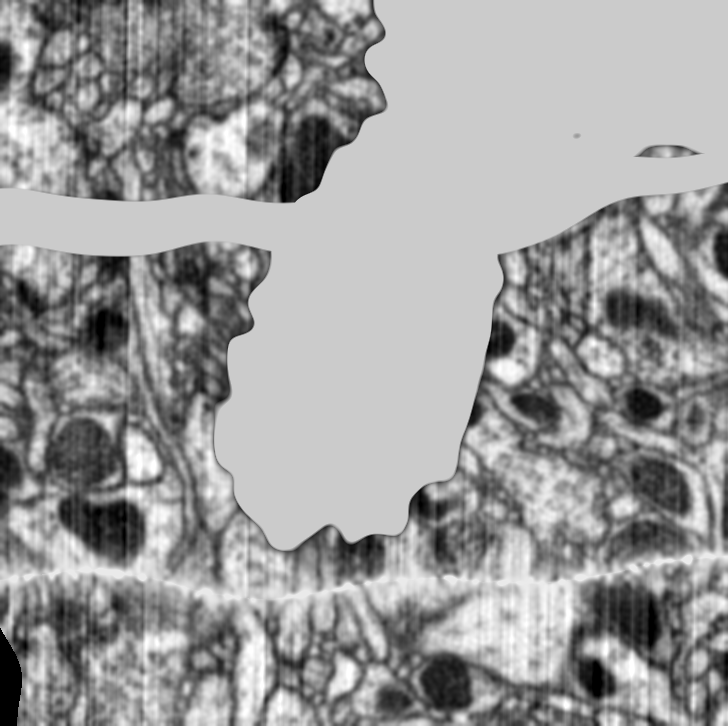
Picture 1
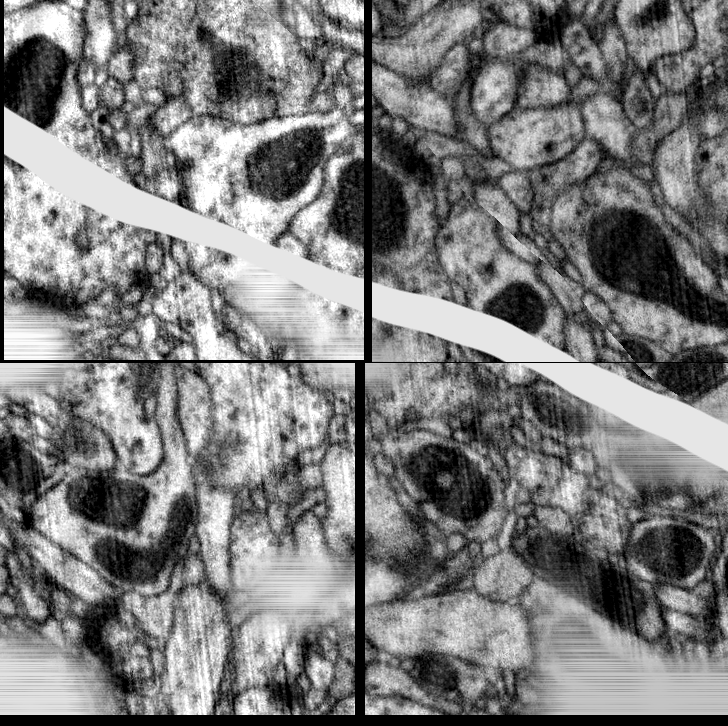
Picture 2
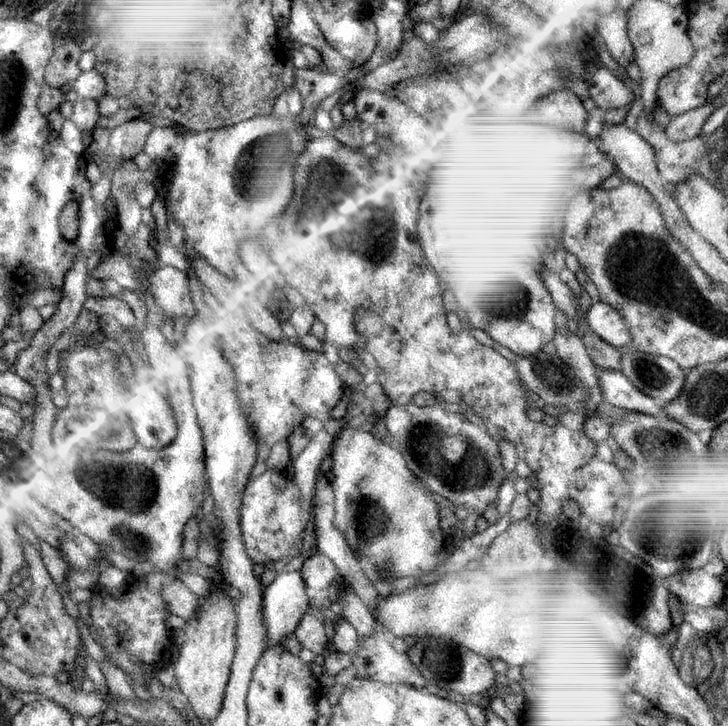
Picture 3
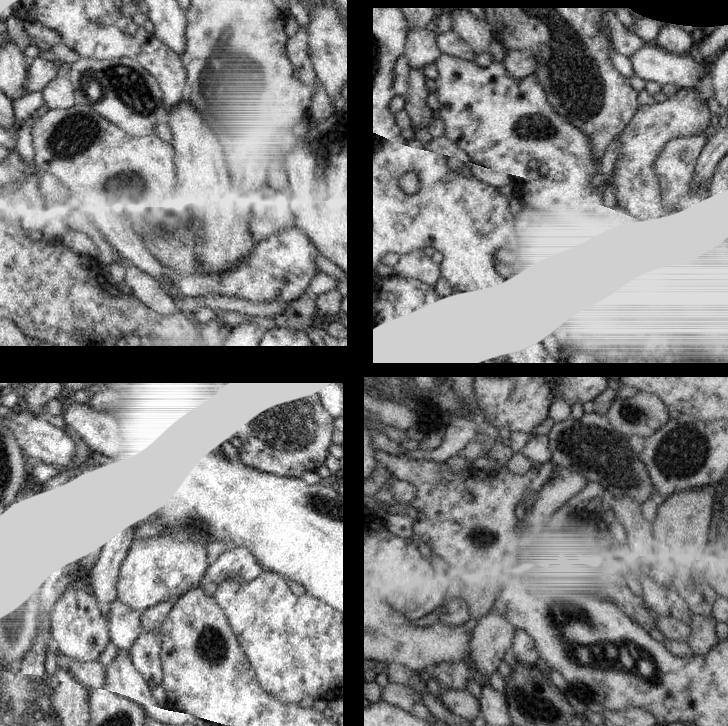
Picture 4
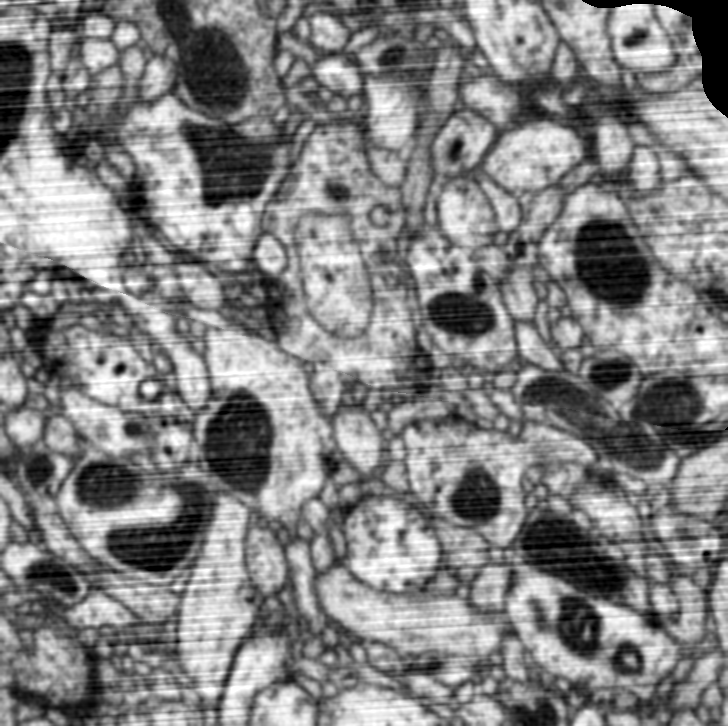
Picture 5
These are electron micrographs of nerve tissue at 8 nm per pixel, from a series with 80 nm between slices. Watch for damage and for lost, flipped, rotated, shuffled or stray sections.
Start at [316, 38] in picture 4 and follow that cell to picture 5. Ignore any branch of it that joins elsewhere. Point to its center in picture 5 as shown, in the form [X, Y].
[363, 445]

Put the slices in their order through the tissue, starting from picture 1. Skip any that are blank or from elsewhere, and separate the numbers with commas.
1, 3, 2, 5, 4

